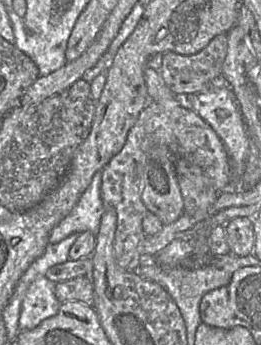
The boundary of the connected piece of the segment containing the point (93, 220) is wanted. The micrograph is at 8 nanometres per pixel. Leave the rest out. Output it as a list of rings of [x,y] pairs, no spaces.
[[[102,170],[97,171],[88,186],[83,192],[79,201],[72,211],[51,231],[49,243],[56,244],[74,233],[89,231],[98,234],[102,215],[105,212],[105,205],[101,197]]]

